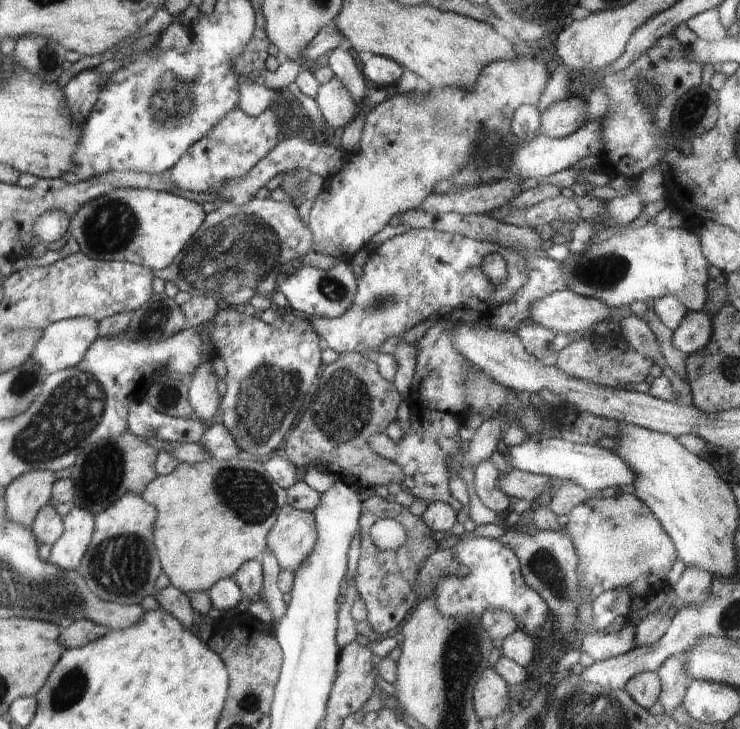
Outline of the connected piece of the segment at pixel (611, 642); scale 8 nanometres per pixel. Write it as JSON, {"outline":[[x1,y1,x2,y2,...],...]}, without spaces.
{"outline":[[632,624,620,630,590,632,582,640,582,651,595,661,608,660,633,650,636,644]]}

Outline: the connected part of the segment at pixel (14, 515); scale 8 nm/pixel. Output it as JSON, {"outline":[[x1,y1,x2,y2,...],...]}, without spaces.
{"outline":[[30,470,16,478,4,492,4,510,16,524,31,528,39,512,52,499,55,478,50,470]]}

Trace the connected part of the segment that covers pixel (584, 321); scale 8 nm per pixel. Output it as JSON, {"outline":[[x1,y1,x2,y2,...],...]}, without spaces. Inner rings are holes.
{"outline":[[567,289,552,292,552,294,544,296,542,300,538,300,536,304,532,304,528,316,530,316,528,323,540,324,540,326,552,330,554,334,562,333,566,335,573,332,587,334,589,331,593,331,598,323,604,322,604,320,612,319,613,325,615,325,622,316,622,310,614,310,614,308,601,304,600,301,594,298,580,296,580,294]]}

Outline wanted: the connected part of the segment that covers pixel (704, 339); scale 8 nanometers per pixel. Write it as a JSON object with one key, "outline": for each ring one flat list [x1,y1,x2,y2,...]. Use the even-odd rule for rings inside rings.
{"outline":[[688,311,673,332,672,346,683,356,701,352,713,338,713,316,704,311]]}

